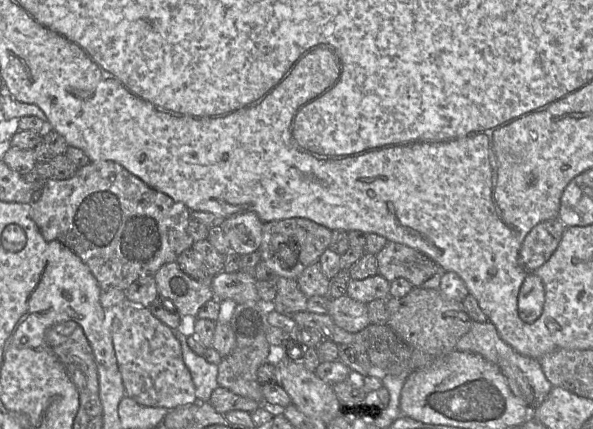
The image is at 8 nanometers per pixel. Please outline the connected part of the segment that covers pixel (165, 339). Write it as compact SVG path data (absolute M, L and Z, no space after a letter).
M127 303L113 320L111 332L126 396L143 406L165 407L168 410L193 404L197 401L195 385L191 373L184 363L180 342L174 331L157 319L147 307Z

